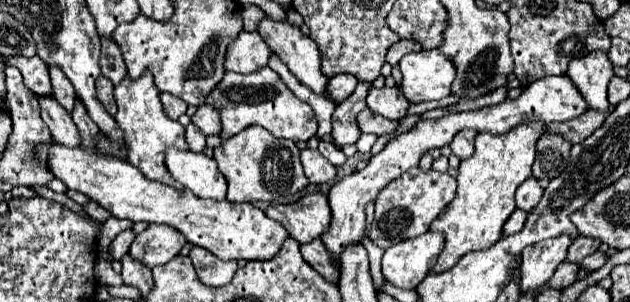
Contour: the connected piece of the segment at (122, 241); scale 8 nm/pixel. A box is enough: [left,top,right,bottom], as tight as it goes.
[110,230,136,260]

